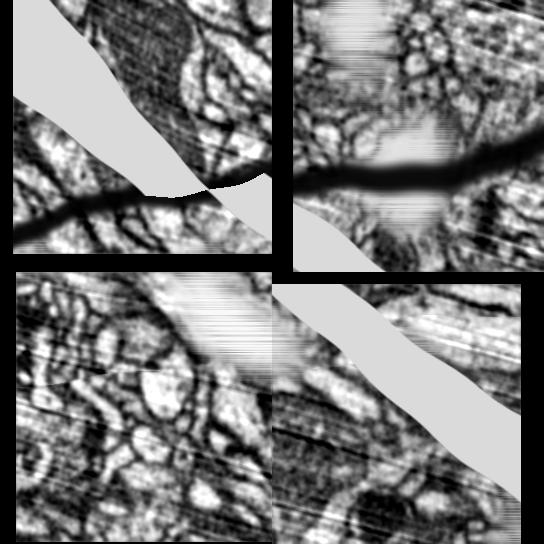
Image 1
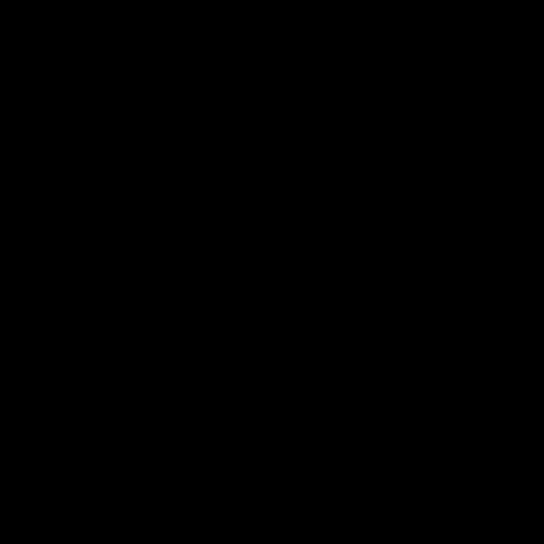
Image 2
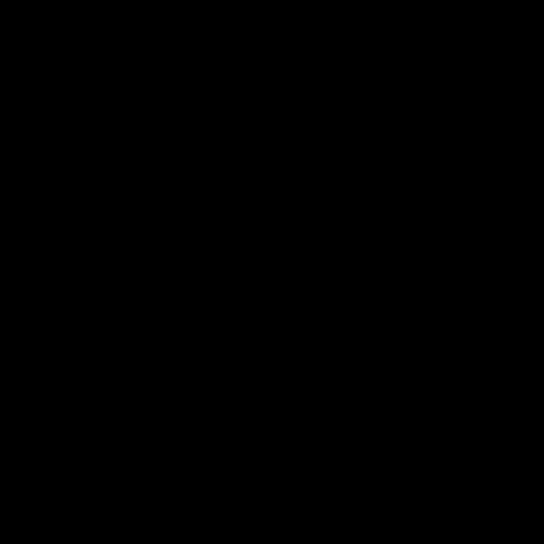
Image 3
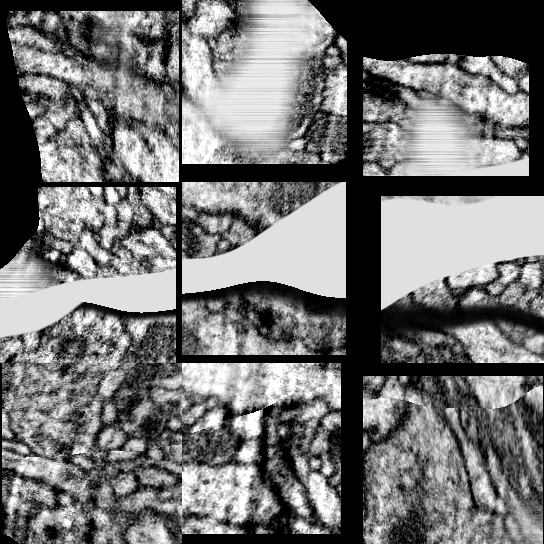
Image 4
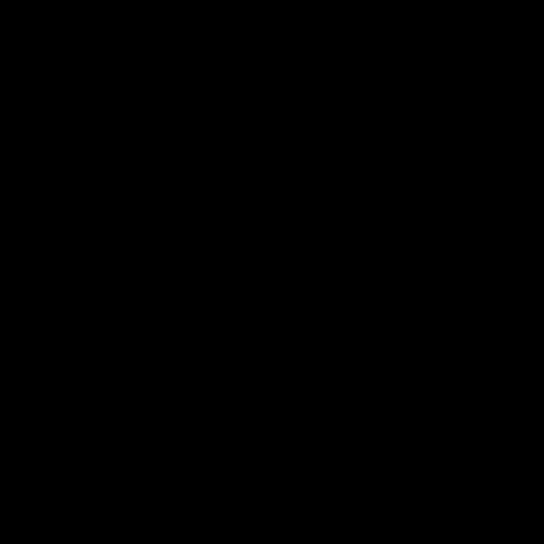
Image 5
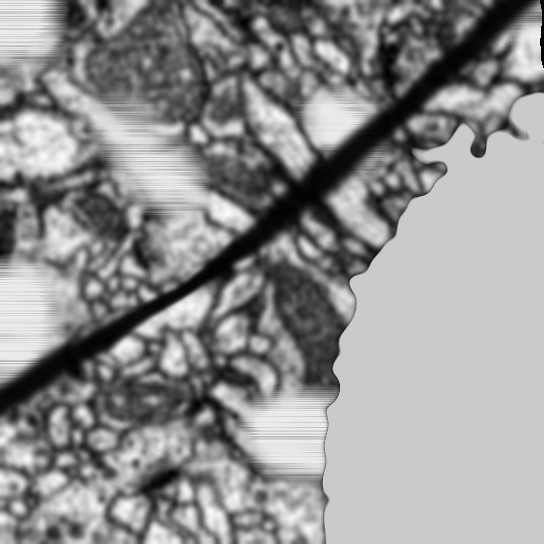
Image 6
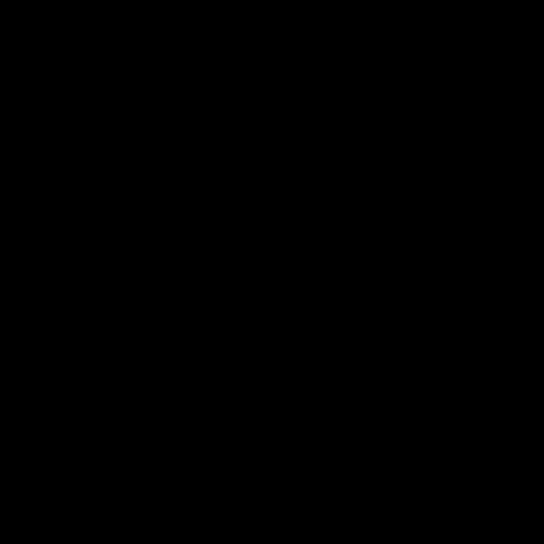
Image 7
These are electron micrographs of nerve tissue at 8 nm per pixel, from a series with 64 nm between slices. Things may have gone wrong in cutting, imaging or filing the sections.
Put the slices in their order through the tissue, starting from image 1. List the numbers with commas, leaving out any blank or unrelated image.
1, 6, 4

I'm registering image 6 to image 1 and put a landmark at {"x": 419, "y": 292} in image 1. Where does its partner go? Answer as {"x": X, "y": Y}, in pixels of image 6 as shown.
{"x": 29, "y": 187}

